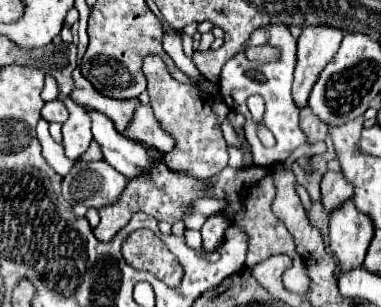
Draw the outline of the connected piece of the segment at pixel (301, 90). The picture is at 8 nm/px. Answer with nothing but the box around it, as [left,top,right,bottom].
[294,27,344,107]

